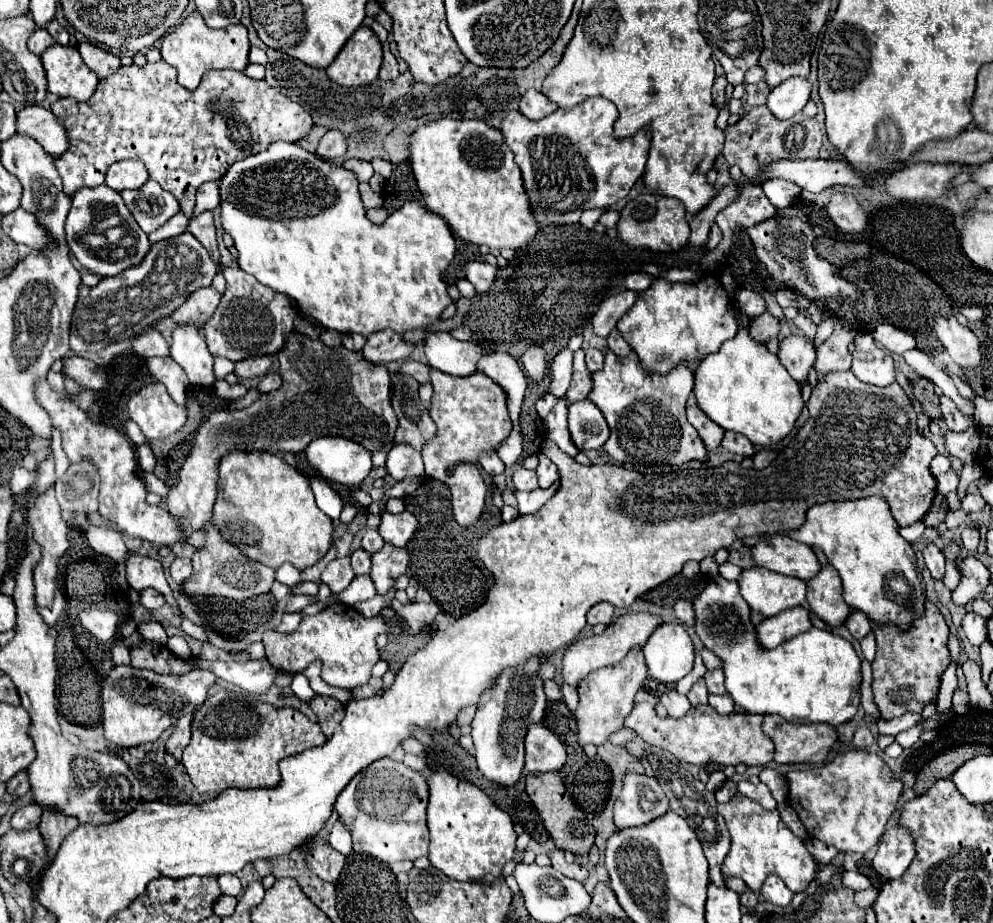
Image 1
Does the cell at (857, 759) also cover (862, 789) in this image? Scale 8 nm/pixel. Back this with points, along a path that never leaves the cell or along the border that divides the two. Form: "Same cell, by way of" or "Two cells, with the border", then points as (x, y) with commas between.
Same cell, by way of (853, 776)

